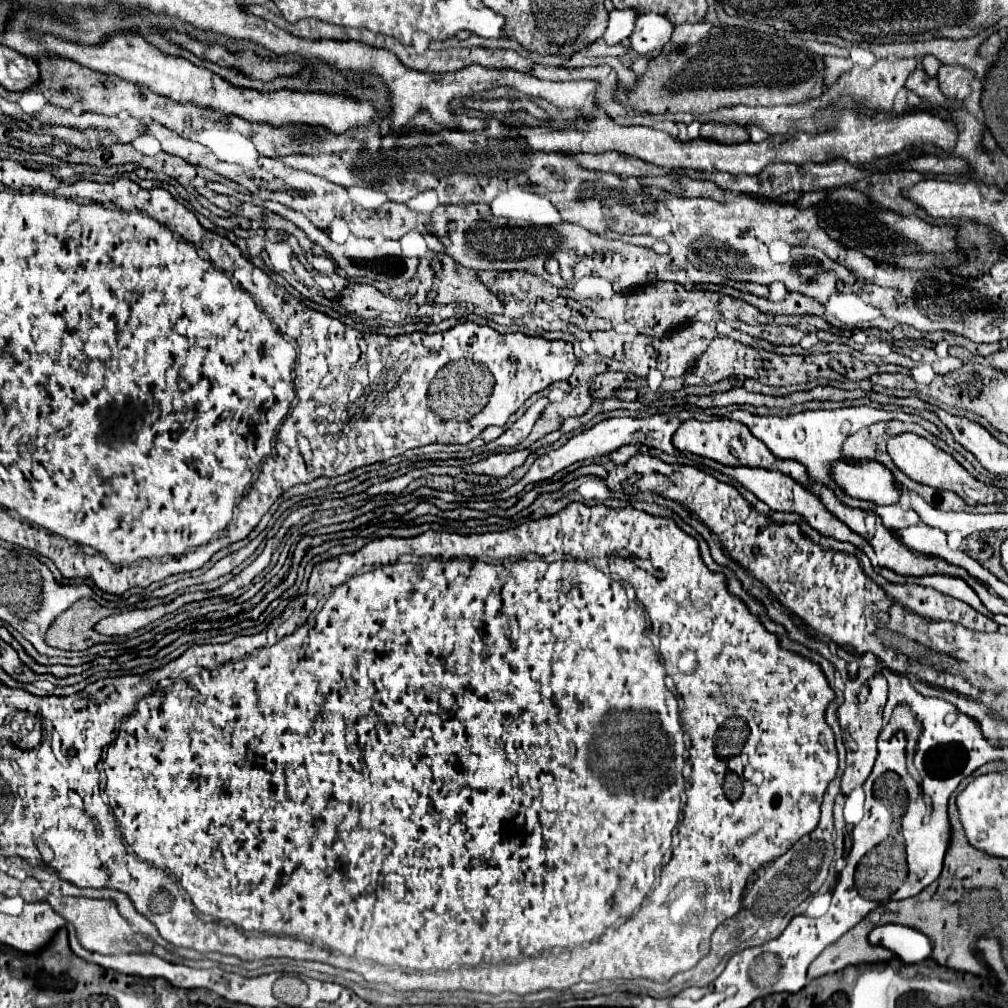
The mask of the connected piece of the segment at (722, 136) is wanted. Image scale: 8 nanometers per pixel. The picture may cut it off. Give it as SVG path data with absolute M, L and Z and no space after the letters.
M703 123L699 137L713 139L713 141L725 143L725 145L749 141L749 133L743 127L739 127L739 125L715 125L715 123Z

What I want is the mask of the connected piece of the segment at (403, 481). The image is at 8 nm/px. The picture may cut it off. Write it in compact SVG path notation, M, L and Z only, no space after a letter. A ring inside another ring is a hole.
M409 472L403 476L397 477L395 479L389 479L384 481L379 485L379 493L399 493L411 483L411 477L409 477Z

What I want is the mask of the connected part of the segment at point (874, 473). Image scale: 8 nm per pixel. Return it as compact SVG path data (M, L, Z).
M875 461L833 463L833 477L851 497L875 501L877 505L899 501L899 489L895 487L893 475Z

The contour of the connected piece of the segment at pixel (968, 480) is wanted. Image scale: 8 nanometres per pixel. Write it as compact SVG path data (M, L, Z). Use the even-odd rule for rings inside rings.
M901 433L895 435L887 441L887 451L893 459L893 463L913 481L935 487L935 489L947 489L957 493L967 505L987 505L987 503L1005 503L1005 495L999 487L993 485L985 485L981 481L977 481L975 477L971 477L949 453L941 451L939 447L935 447L931 441L915 435L915 433Z

